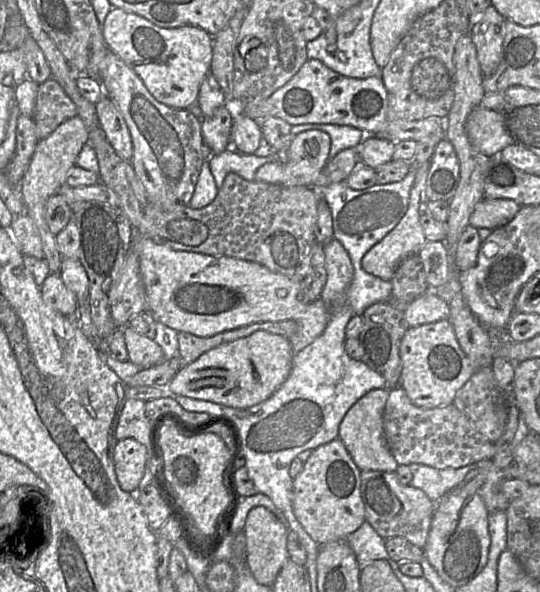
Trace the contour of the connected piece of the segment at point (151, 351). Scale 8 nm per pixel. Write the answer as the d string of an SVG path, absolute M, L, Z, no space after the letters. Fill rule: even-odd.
M130 326L123 327L123 330L130 362L142 369L148 369L165 361L161 347L154 340L137 333Z

